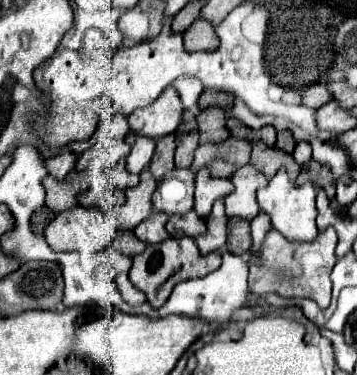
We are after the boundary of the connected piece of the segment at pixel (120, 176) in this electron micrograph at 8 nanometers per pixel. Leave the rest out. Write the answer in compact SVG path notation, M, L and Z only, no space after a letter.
M125 159L117 161L117 163L115 163L113 167L109 167L107 173L105 173L105 183L107 183L109 187L117 187L117 189L121 189L121 191L125 191L125 189L129 189L129 187L135 187L137 181L139 181L139 175L131 175L131 173L125 171Z

